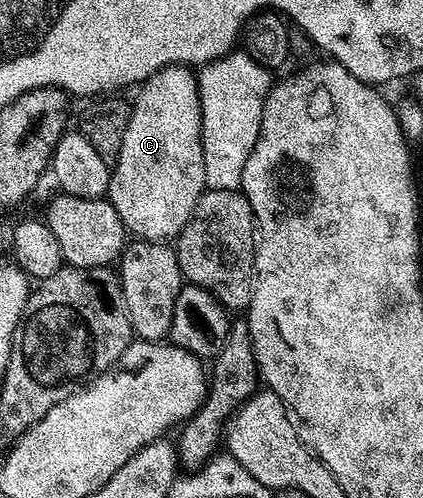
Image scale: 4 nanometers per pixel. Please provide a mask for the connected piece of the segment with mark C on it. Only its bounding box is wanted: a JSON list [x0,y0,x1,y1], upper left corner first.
[107,66,207,243]

